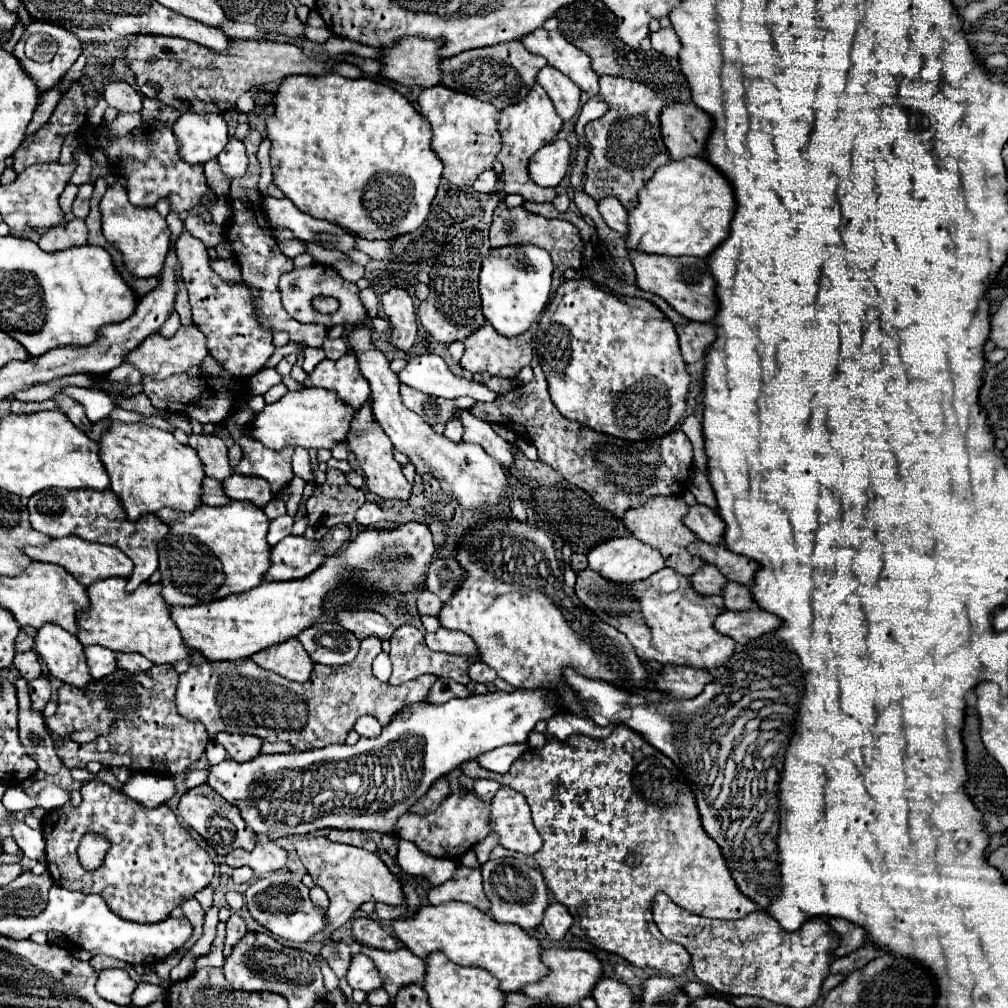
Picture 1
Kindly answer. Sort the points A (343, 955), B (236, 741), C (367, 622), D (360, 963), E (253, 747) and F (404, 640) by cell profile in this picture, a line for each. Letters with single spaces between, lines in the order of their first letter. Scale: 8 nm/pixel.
A
B E
C
D
F

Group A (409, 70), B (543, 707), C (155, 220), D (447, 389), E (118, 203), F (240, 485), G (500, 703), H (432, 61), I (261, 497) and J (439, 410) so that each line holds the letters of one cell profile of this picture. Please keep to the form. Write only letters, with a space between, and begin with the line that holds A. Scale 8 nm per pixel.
A H
B G
C E
D
F I
J

